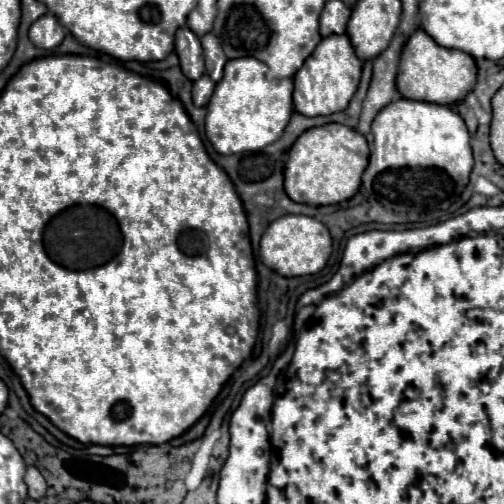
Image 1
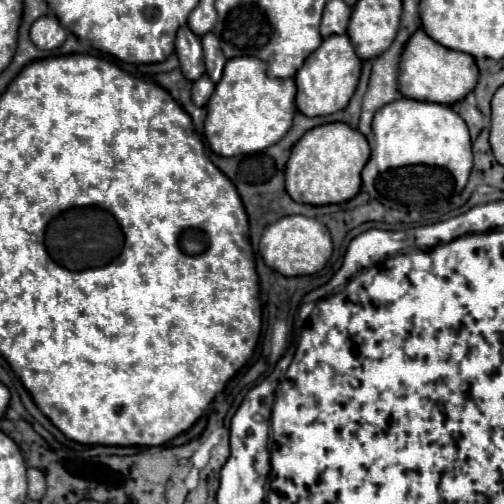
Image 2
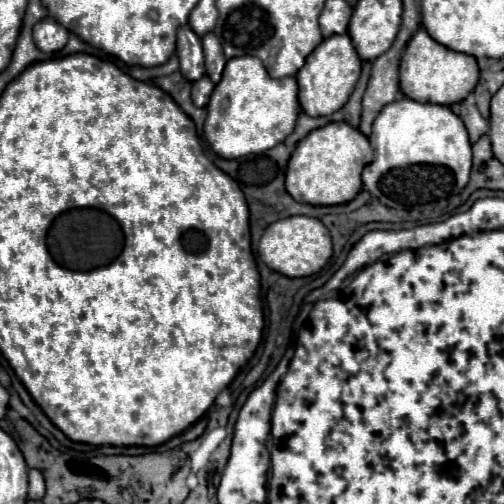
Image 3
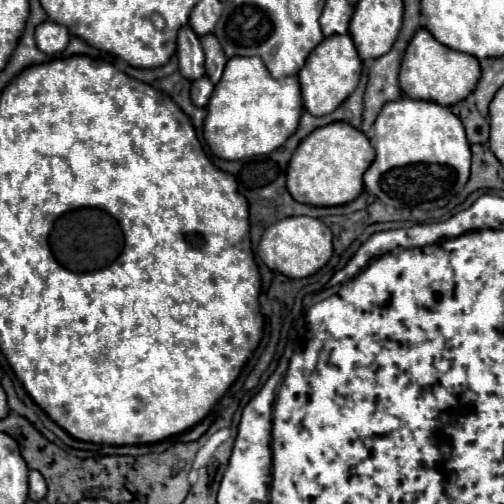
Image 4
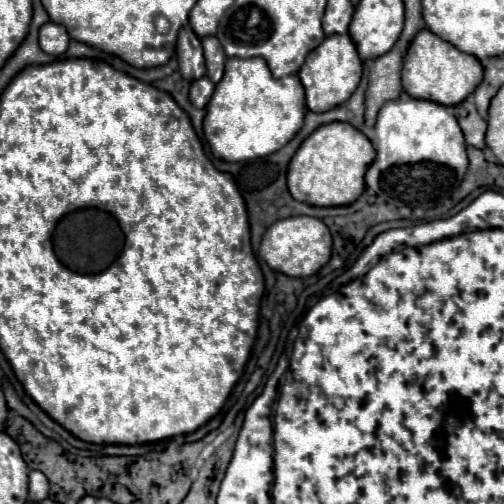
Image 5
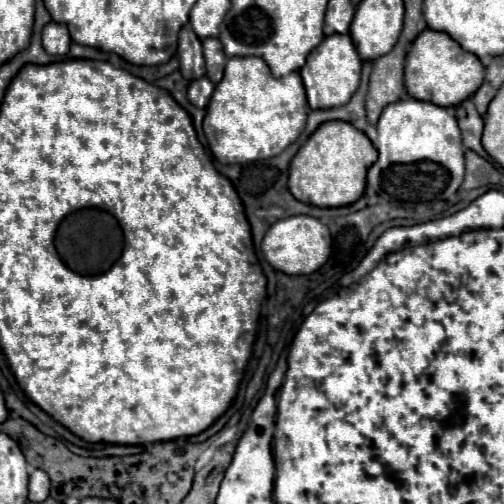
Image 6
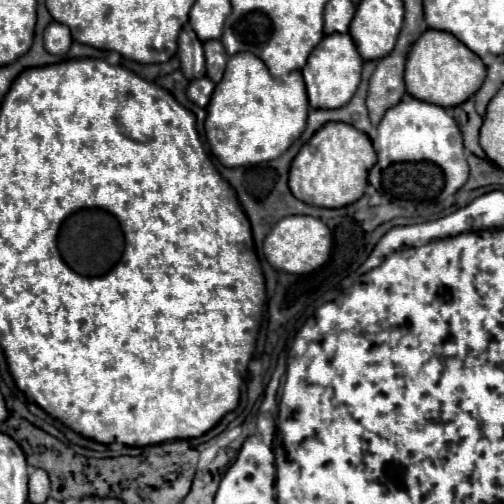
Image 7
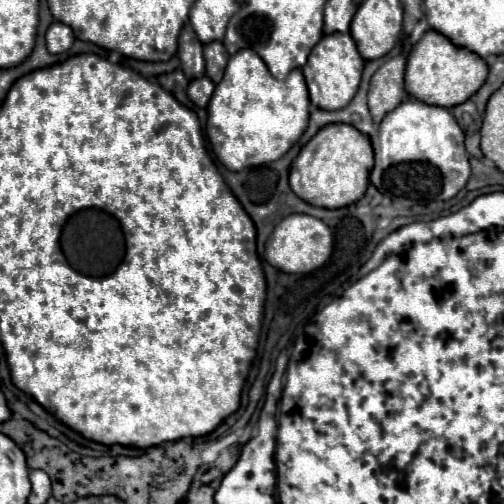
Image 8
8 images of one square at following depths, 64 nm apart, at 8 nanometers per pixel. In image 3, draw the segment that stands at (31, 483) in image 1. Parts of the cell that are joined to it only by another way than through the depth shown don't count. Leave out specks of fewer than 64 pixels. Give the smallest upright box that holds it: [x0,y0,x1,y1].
[28,470,44,500]

